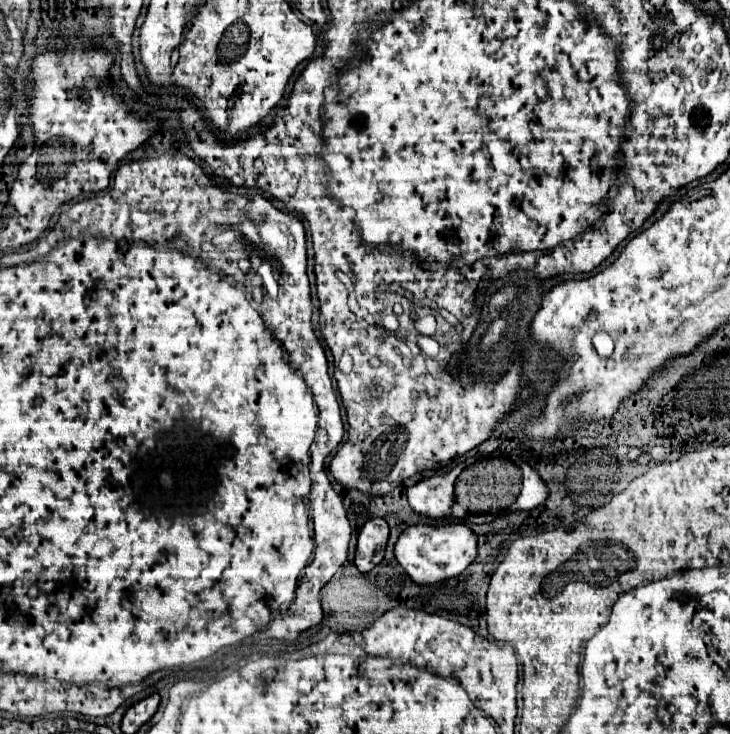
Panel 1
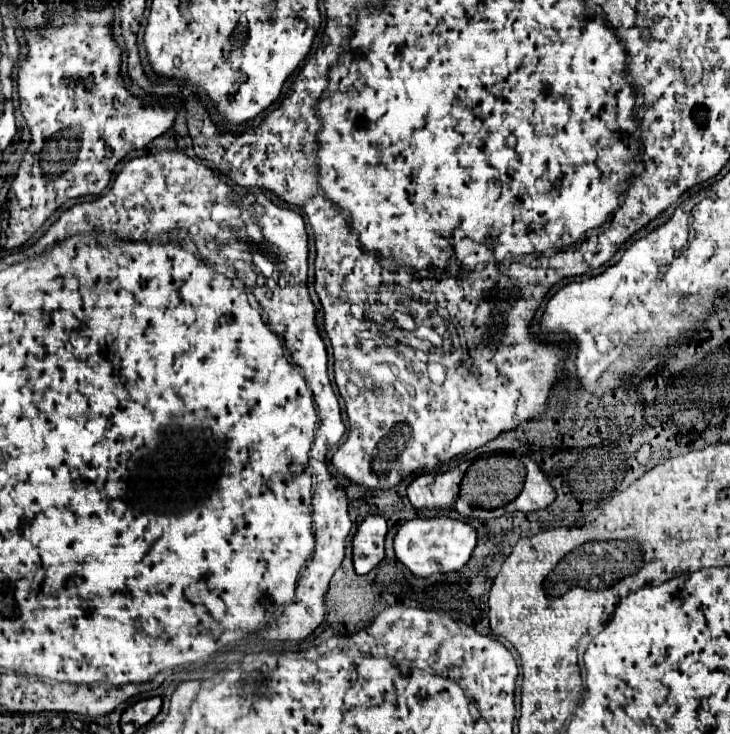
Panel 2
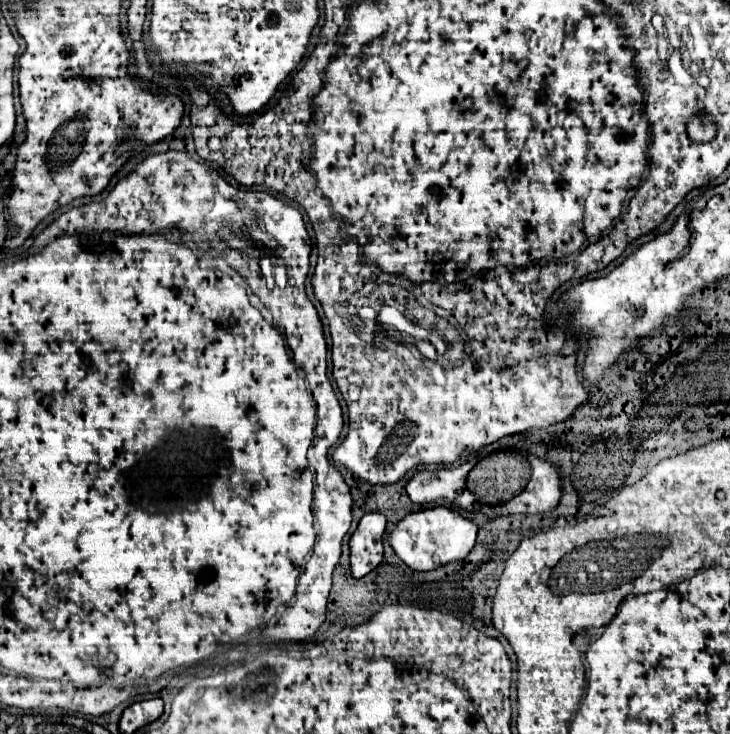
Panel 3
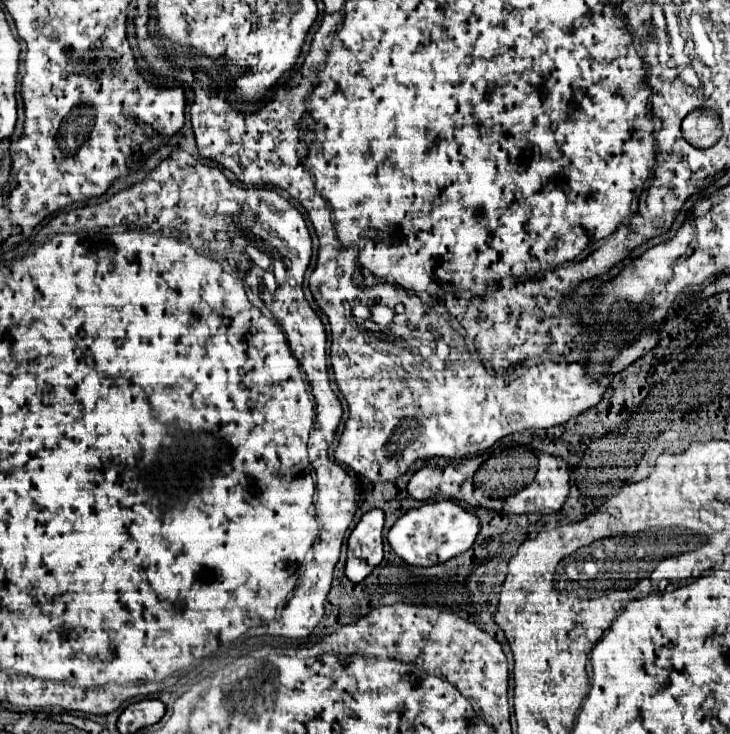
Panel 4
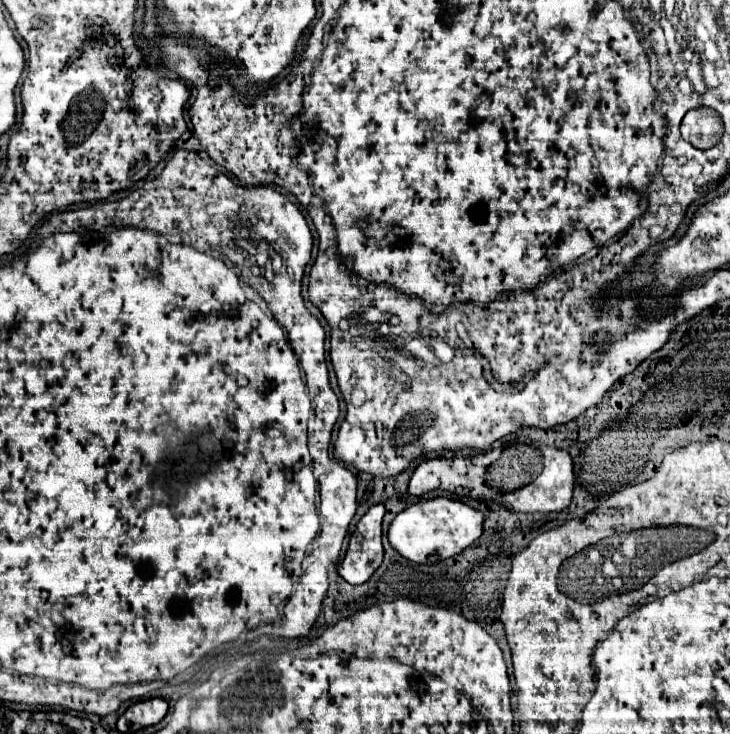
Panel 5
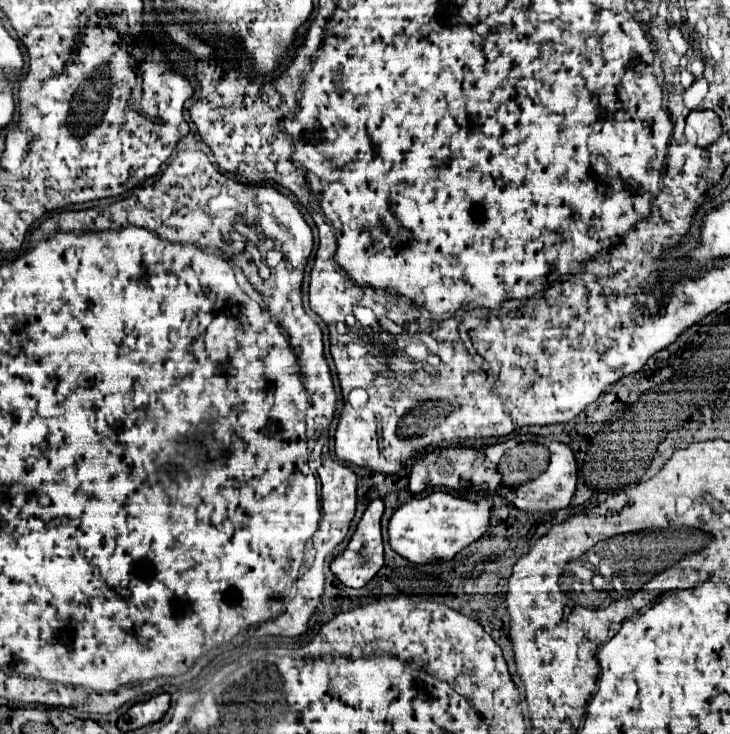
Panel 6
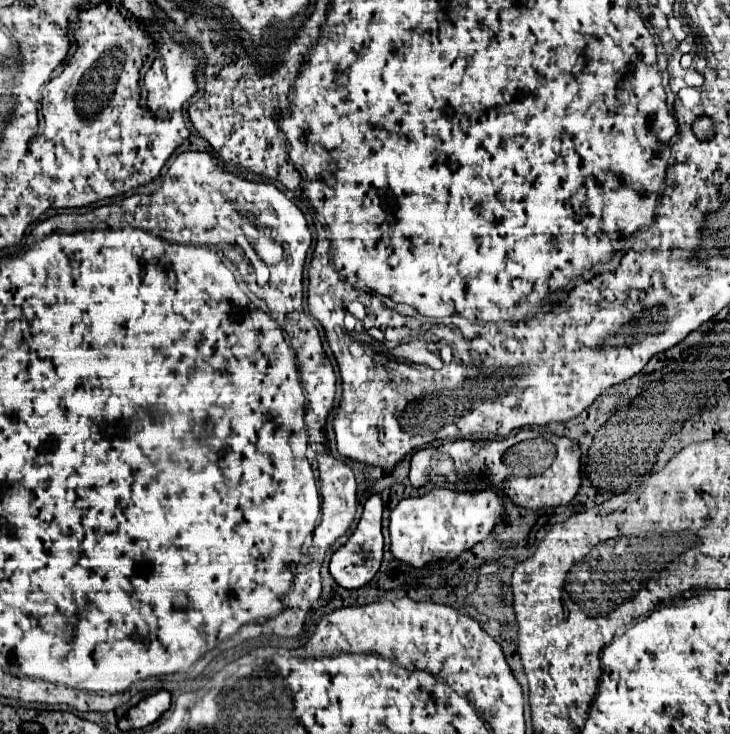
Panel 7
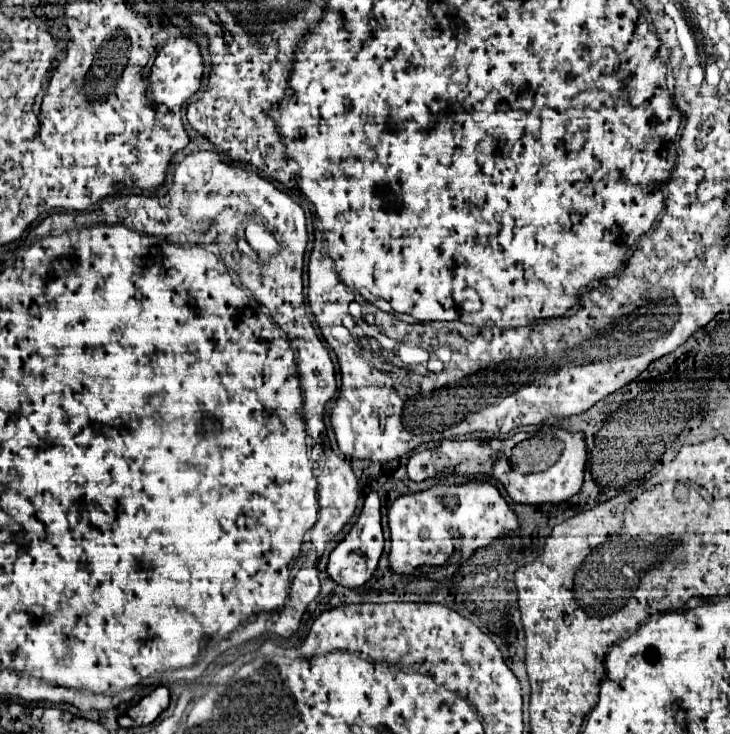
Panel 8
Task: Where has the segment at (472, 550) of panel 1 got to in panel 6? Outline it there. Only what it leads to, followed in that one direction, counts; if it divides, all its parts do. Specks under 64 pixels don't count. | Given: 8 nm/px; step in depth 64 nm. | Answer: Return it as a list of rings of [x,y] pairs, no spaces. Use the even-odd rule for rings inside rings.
[[[432,492],[430,496],[412,500],[394,512],[388,526],[390,546],[394,548],[394,552],[414,564],[450,560],[454,554],[458,554],[462,548],[466,548],[486,532],[490,508],[492,504],[484,498],[478,502],[468,502],[448,492]]]

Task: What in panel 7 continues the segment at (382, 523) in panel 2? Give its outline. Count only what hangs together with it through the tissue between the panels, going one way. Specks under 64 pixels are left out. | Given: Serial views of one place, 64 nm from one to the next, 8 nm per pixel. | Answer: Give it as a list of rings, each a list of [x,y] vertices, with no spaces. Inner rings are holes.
[[[380,496],[368,498],[368,502],[364,506],[364,514],[362,514],[354,534],[348,538],[348,542],[342,548],[338,548],[334,552],[334,556],[330,560],[330,574],[334,576],[334,580],[340,586],[344,586],[344,588],[360,588],[360,586],[368,584],[374,578],[374,574],[378,572],[384,554],[384,537],[382,526],[380,526],[383,510],[384,504],[380,500]]]

